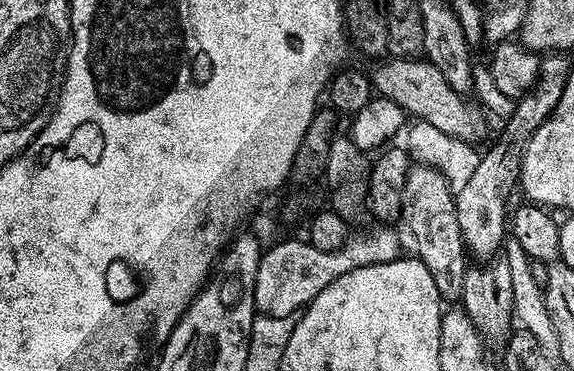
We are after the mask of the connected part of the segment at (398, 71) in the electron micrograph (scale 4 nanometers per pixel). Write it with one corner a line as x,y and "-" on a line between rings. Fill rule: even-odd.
386,59
372,73
372,85
381,96
398,104
406,115
419,121
427,121
444,135
461,141
478,143
486,133
486,121
466,102
463,94
457,93
440,75
440,71
425,59

